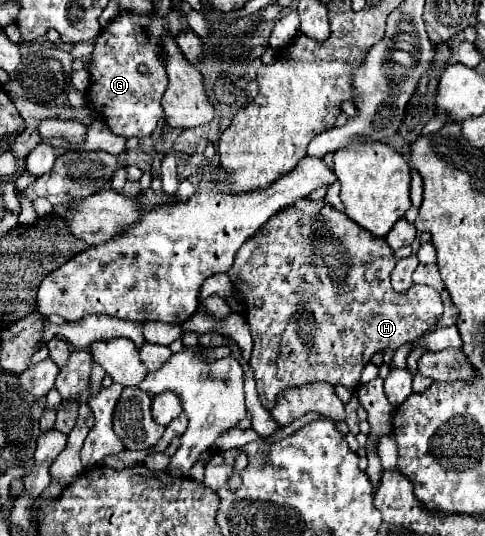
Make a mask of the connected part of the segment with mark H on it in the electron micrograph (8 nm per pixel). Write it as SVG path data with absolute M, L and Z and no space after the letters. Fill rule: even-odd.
M308 197L298 199L296 203L292 203L292 207L284 207L284 211L278 211L276 215L272 215L272 219L268 219L268 223L264 223L264 227L260 231L256 231L256 235L252 239L248 239L248 243L244 243L244 247L240 247L240 251L236 253L234 265L228 271L228 277L230 277L236 293L244 301L244 319L248 323L252 339L254 339L254 349L252 349L252 355L250 355L250 367L254 369L254 379L256 379L256 385L258 385L258 397L260 397L260 401L266 409L274 407L276 395L282 389L296 387L296 385L306 385L306 383L312 383L312 381L326 381L330 385L344 385L348 391L354 391L360 385L360 373L362 373L364 365L372 359L374 353L384 351L384 349L396 351L400 345L416 341L424 333L434 331L438 327L438 319L442 315L440 293L436 293L436 289L432 289L428 285L412 285L408 291L404 291L404 295L400 295L398 291L392 291L390 273L392 273L394 265L396 265L394 253L388 247L384 237L376 237L370 231L362 229L346 213L336 211L332 205L324 203L322 199L314 201L314 199L308 199Z

